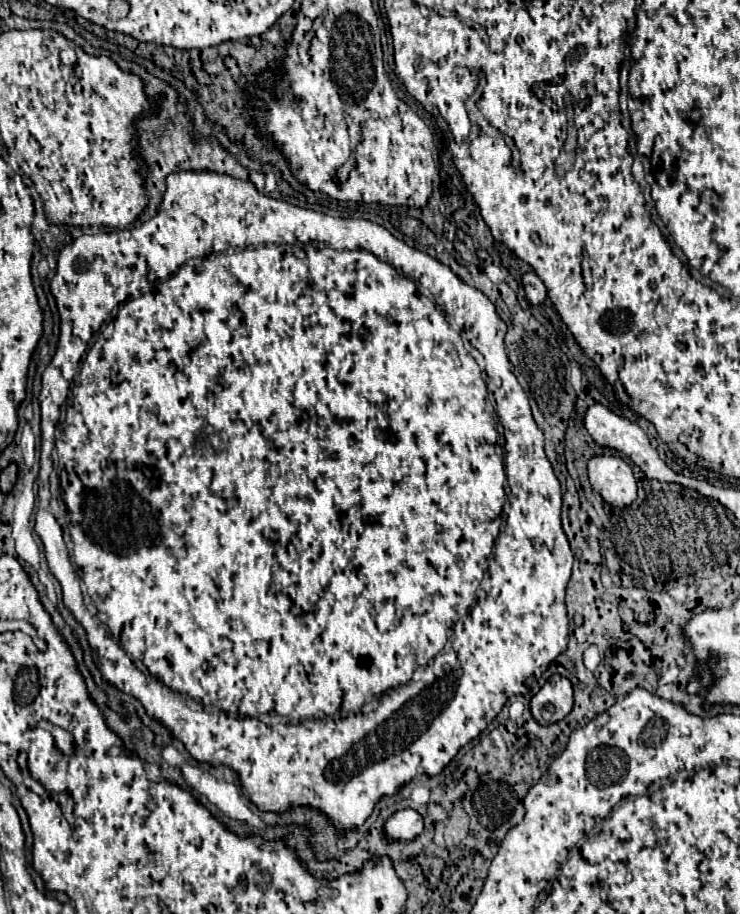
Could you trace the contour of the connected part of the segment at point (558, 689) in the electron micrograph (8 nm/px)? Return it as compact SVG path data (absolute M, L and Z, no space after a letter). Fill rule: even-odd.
M553 674L531 698L531 714L541 726L563 720L573 708L573 686L561 674Z

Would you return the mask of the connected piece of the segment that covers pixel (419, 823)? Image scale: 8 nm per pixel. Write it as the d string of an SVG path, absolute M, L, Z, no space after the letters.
M399 810L385 822L385 838L389 842L411 842L423 832L423 818L415 810Z

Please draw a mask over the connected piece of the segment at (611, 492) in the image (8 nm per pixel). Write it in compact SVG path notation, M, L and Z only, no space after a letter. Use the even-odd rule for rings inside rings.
M613 454L593 456L587 464L589 482L605 502L613 506L627 506L635 500L637 482L627 462Z

